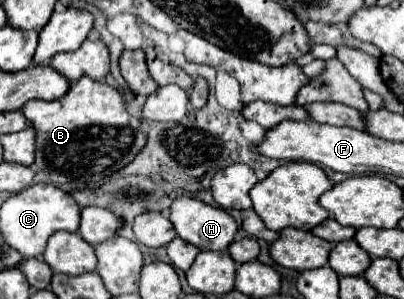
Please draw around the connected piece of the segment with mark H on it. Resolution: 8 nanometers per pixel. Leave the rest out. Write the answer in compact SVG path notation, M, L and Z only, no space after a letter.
M183 195L183 197L177 197L177 201L173 201L169 211L171 211L169 219L171 219L177 235L183 241L199 247L201 251L223 251L235 239L237 223L235 223L235 219L227 211L223 211L219 207L211 207L211 205L207 205L207 203L199 201L199 199Z

